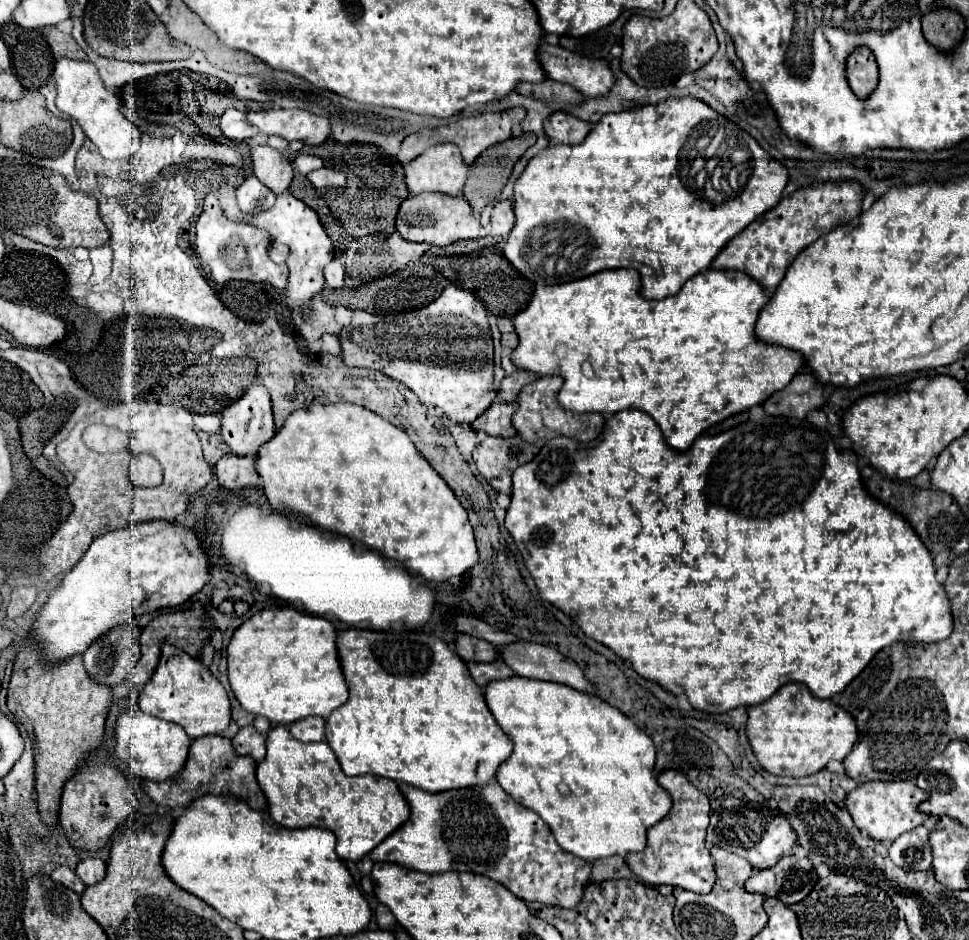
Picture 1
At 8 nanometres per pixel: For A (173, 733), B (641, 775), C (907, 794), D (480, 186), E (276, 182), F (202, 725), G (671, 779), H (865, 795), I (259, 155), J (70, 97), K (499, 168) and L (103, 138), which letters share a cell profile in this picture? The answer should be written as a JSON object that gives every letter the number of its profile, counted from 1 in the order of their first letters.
{"A":1,"B":2,"C":3,"D":4,"E":5,"F":6,"G":7,"H":3,"I":5,"J":8,"K":4,"L":8}

